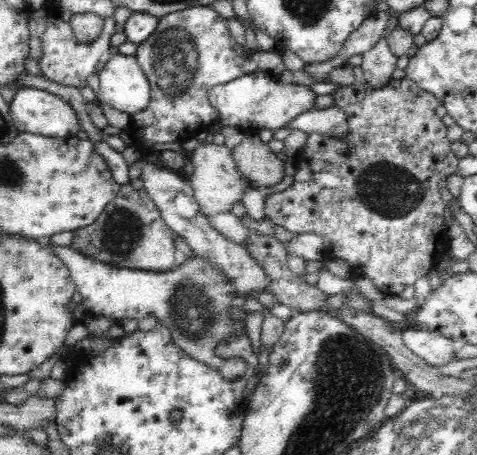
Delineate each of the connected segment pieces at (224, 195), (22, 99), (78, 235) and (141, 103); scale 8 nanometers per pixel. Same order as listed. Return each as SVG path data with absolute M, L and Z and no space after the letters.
M193 143L194 153L191 163L194 167L194 174L188 181L198 209L205 218L220 213L231 213L232 207L243 204L243 197L252 189L251 185L243 179L232 159L231 150L226 146L216 146L214 143Z
M18 87L12 96L12 101L8 104L10 117L19 134L28 133L45 138L66 139L76 137L81 131L73 108L64 103L62 98L45 92L45 90Z
M130 182L121 185L118 196L109 202L98 219L88 227L74 231L71 247L76 252L116 268L166 272L174 263L175 233L161 218L159 208L145 189L136 190Z
M111 54L98 74L101 103L131 116L148 107L150 86L133 56Z

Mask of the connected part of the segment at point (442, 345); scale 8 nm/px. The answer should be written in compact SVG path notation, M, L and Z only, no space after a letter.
M402 327L402 340L414 354L432 367L440 368L452 360L455 350L455 342L439 332L429 331L426 328Z

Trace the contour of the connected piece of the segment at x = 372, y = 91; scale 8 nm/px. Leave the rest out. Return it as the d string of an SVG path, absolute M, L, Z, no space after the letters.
M404 77L400 80L390 80L386 86L383 88L372 88L370 84L366 83L363 79L357 79L352 86L342 86L338 89L336 89L335 92L332 92L329 94L330 97L332 97L332 101L334 101L334 106L339 108L339 110L342 110L344 114L346 114L347 122L348 122L348 133L345 136L342 136L340 139L338 137L326 137L324 134L320 133L313 133L308 135L306 145L302 148L300 153L298 153L296 157L296 164L295 169L296 173L293 176L293 184L291 184L287 189L283 190L282 192L268 195L265 198L265 216L266 219L270 222L272 222L275 226L280 226L281 228L284 228L285 232L292 232L295 236L298 234L305 234L308 232L312 232L313 234L316 234L317 236L320 236L322 238L322 241L324 243L324 250L327 258L342 258L342 260L346 260L346 262L349 262L354 270L355 274L366 276L366 278L373 279L376 286L386 295L399 295L402 291L404 291L405 288L411 286L414 288L415 282L420 277L426 277L428 276L429 272L436 268L437 264L442 260L442 256L448 251L448 243L450 242L449 236L447 234L447 226L444 224L444 209L446 206L444 205L444 202L442 201L442 198L440 197L440 181L443 178L446 178L448 176L451 176L455 171L457 170L457 165L459 164L459 159L454 156L452 153L451 143L448 141L447 138L447 128L444 126L444 124L441 122L441 119L438 118L436 115L436 108L441 104L432 94L429 94L428 92L425 92L425 90L422 90L417 87L415 83L412 83L412 80L410 80L408 77Z

